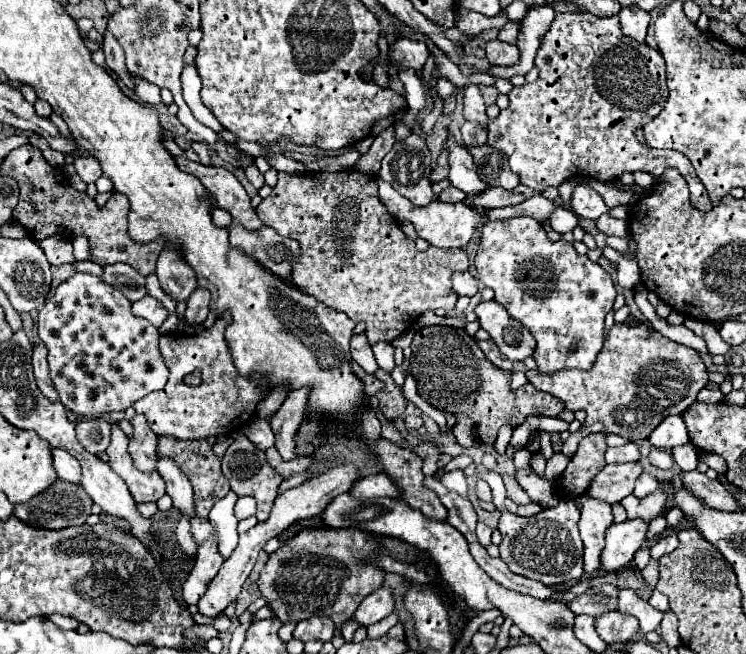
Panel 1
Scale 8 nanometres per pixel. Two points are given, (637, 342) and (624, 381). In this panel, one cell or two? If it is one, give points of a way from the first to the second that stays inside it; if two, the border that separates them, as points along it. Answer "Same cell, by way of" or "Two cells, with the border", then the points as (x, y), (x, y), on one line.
Same cell, by way of (624, 362)

